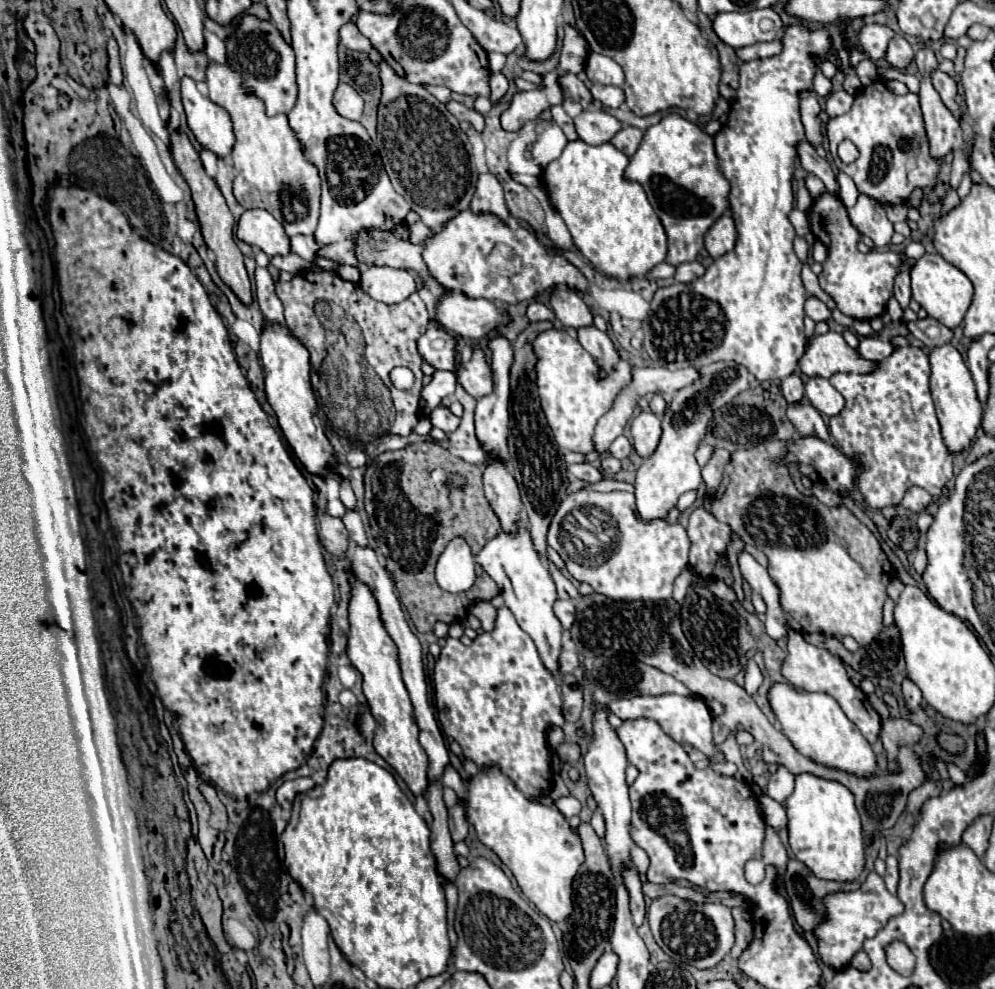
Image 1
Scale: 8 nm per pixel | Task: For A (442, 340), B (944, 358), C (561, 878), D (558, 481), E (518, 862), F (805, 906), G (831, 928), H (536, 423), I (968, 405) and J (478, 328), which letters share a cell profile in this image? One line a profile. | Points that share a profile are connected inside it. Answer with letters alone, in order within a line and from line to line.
A
B I
C E
D H
F
G
J

